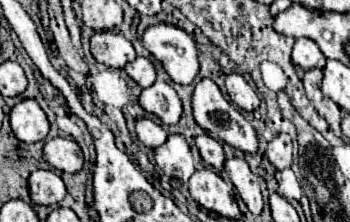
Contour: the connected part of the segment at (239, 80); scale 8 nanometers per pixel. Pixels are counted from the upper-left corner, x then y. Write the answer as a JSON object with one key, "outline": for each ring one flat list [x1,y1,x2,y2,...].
{"outline":[[229,74,225,80,227,94,245,112,255,112,259,108,259,96,257,92,247,84,247,80,241,74]]}

